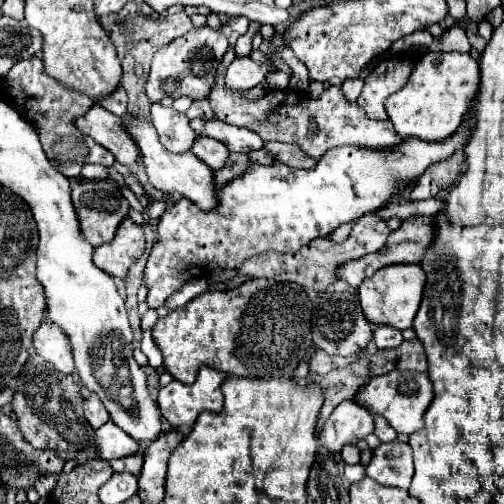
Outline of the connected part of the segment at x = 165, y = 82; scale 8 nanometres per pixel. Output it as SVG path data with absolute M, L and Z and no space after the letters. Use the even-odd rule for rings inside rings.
M210 26L192 28L188 34L162 46L152 58L152 70L146 82L148 100L160 102L160 98L170 96L170 92L172 96L188 94L192 100L202 100L208 94L216 74L216 66L210 62L204 62L204 54L226 54L226 50L228 50L226 36L220 30L212 30Z

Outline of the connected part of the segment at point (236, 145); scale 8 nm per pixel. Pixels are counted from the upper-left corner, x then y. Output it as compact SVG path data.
M192 120L190 122L192 130L196 134L210 136L218 142L222 142L230 152L250 152L250 150L260 150L264 146L262 138L258 138L256 132L248 128L240 128L234 124L226 124L222 120Z

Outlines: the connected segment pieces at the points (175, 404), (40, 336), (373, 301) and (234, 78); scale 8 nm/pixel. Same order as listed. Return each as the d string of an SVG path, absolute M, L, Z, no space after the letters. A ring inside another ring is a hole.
M202 366L194 384L182 384L172 380L168 386L158 392L158 406L162 416L170 422L172 428L188 426L196 422L202 410L220 412L222 410L222 382L226 376L218 370Z
M44 322L34 334L34 350L36 354L50 362L58 372L72 374L74 362L70 358L70 344L66 342L66 334L54 326L54 322Z
M394 264L394 266L380 268L374 276L366 278L358 288L360 304L362 304L366 318L376 326L388 324L398 330L412 328L414 316L416 316L420 300L422 300L424 282L426 282L424 270L418 264Z
M250 56L234 58L234 62L228 66L224 86L230 92L250 90L250 88L262 84L266 74L268 74L268 68L264 62L256 62Z

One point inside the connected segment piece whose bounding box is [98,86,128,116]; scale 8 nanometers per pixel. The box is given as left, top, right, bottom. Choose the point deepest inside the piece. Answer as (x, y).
(116, 103)

